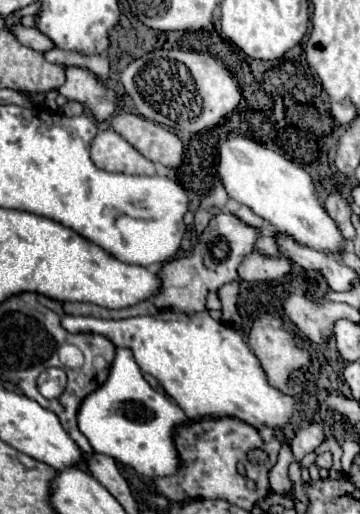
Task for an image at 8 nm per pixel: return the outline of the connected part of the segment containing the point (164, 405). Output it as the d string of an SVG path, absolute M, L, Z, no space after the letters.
M118 348L116 350L116 358L112 362L112 372L110 372L108 380L96 392L86 396L86 400L84 400L84 404L80 406L80 412L78 412L80 432L88 438L94 452L112 456L116 462L132 466L138 474L144 474L148 478L174 476L174 474L180 472L182 460L180 460L178 450L174 446L174 432L176 432L178 426L188 424L188 422L190 422L190 418L182 412L182 408L172 398L162 396L160 392L156 392L144 380L130 348Z

